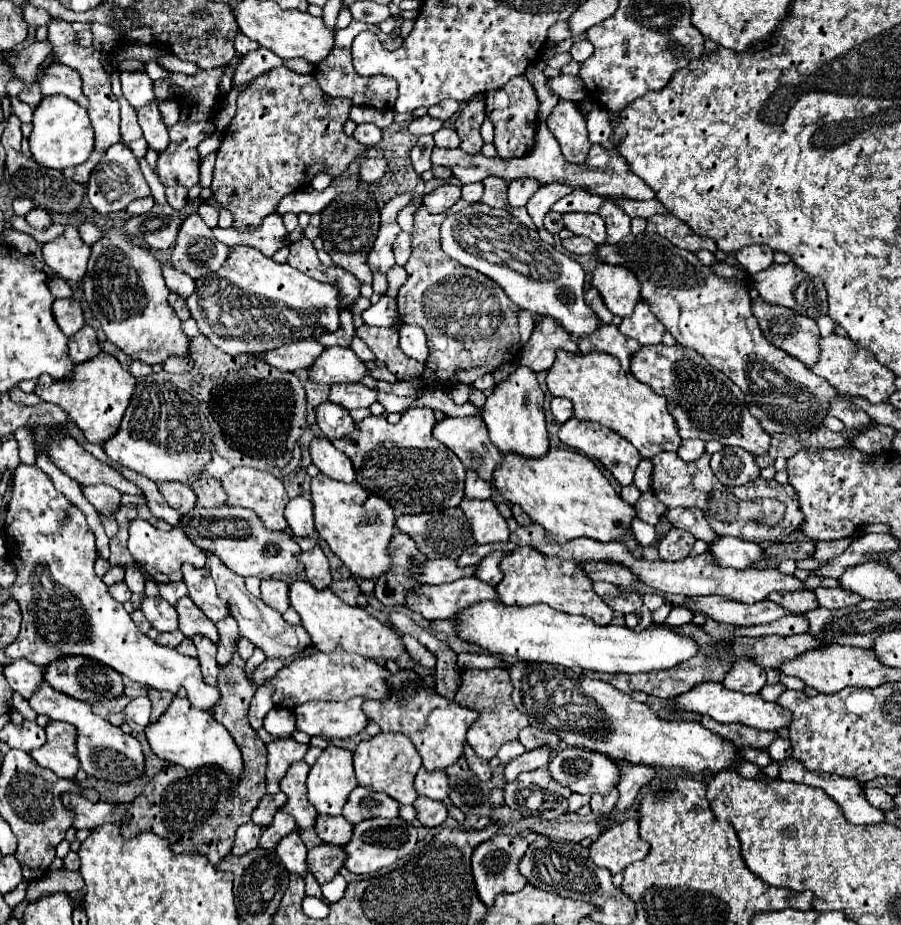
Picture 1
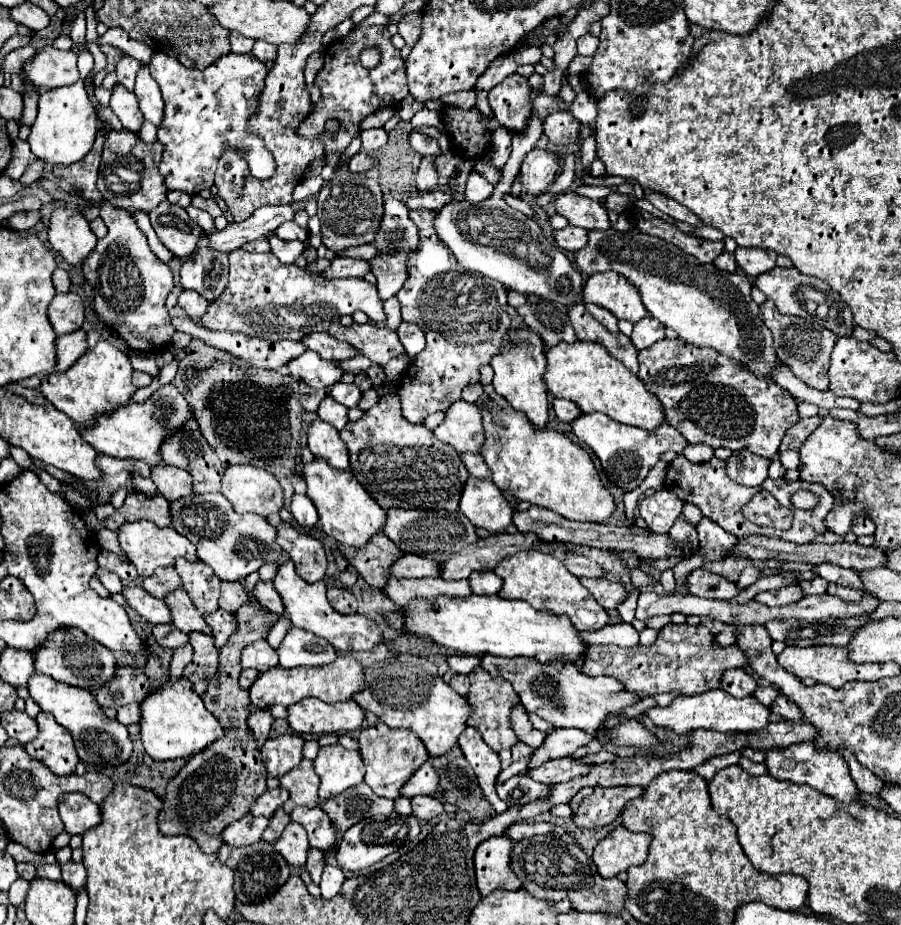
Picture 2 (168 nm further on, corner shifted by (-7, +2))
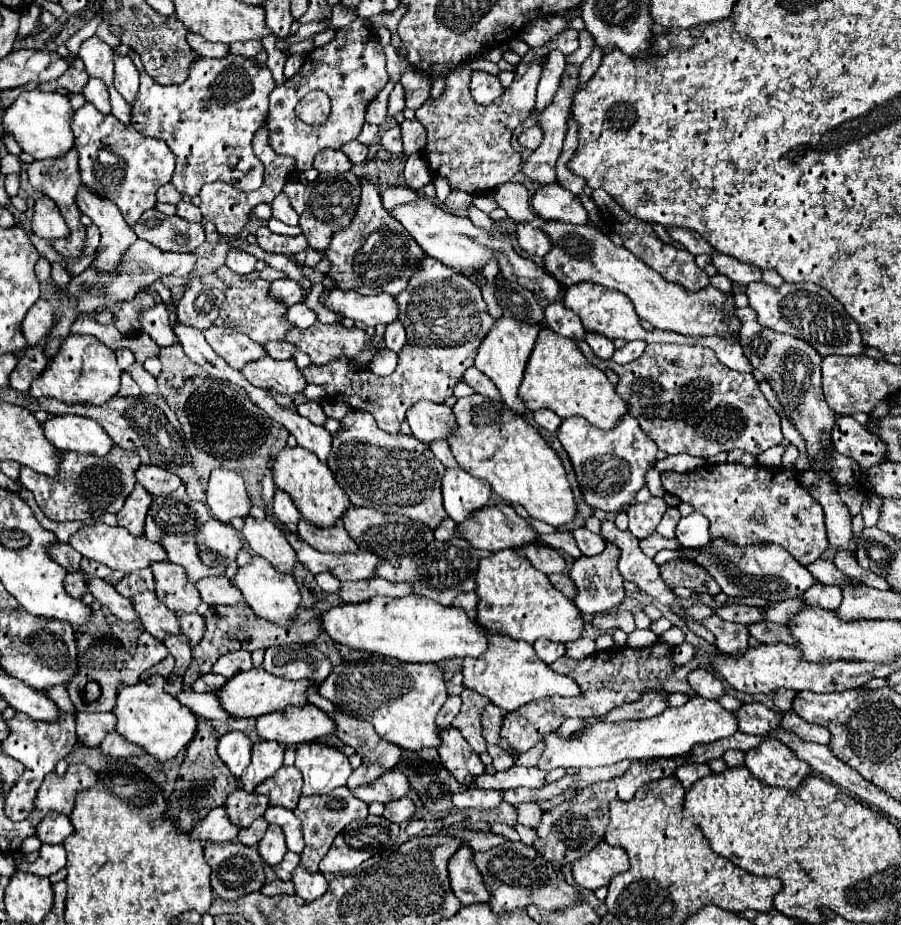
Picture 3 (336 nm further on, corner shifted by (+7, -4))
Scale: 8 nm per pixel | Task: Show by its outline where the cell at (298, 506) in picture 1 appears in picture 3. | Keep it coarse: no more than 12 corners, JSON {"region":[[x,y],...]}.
{"region":[[276,490],[272,510],[284,526],[298,526],[302,516],[290,496]]}

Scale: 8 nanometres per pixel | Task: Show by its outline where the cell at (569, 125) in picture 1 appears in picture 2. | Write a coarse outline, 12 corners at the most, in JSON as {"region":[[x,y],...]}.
{"region":[[570,112],[544,120],[552,144],[574,144],[580,122]]}

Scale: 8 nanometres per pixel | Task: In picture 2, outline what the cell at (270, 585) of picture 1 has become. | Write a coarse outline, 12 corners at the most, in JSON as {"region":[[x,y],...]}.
{"region":[[260,580],[250,598],[276,614],[284,614],[278,592],[272,582]]}

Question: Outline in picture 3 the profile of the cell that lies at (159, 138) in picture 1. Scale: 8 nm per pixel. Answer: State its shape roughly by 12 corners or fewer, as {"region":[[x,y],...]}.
{"region":[[114,56],[114,88],[134,106],[138,70],[126,56]]}

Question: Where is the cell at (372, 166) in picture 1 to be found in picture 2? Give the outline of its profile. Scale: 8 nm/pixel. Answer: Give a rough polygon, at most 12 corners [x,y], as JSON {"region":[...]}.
{"region":[[358,152],[348,160],[348,168],[356,174],[370,170],[372,158]]}

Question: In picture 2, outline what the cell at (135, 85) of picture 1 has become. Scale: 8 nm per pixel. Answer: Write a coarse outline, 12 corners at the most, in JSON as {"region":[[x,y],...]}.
{"region":[[122,56],[116,64],[118,84],[134,90],[140,62]]}

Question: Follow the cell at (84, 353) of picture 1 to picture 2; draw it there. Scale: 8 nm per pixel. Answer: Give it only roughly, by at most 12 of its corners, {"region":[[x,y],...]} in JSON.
{"region":[[86,332],[56,338],[56,368],[66,372],[88,350]]}

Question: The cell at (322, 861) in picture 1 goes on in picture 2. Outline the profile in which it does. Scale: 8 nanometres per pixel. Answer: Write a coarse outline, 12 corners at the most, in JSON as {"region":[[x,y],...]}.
{"region":[[308,848],[306,870],[314,884],[320,884],[324,856],[316,848]]}

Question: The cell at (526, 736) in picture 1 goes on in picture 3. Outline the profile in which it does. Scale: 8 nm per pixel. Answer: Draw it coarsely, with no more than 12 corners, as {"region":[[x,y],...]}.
{"region":[[488,704],[482,714],[482,734],[488,744],[500,742],[504,712]]}

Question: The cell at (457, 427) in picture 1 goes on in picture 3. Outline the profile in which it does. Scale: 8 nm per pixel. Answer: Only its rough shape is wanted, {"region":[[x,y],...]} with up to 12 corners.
{"region":[[416,402],[406,414],[412,436],[424,444],[456,430],[452,408]]}

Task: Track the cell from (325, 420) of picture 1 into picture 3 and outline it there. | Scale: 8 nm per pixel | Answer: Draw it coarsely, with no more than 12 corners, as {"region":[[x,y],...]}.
{"region":[[318,402],[300,404],[298,414],[324,426],[328,416]]}

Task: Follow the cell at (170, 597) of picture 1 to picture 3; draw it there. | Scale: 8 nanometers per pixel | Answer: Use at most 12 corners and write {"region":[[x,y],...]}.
{"region":[[152,570],[124,576],[116,590],[124,598],[154,590]]}

